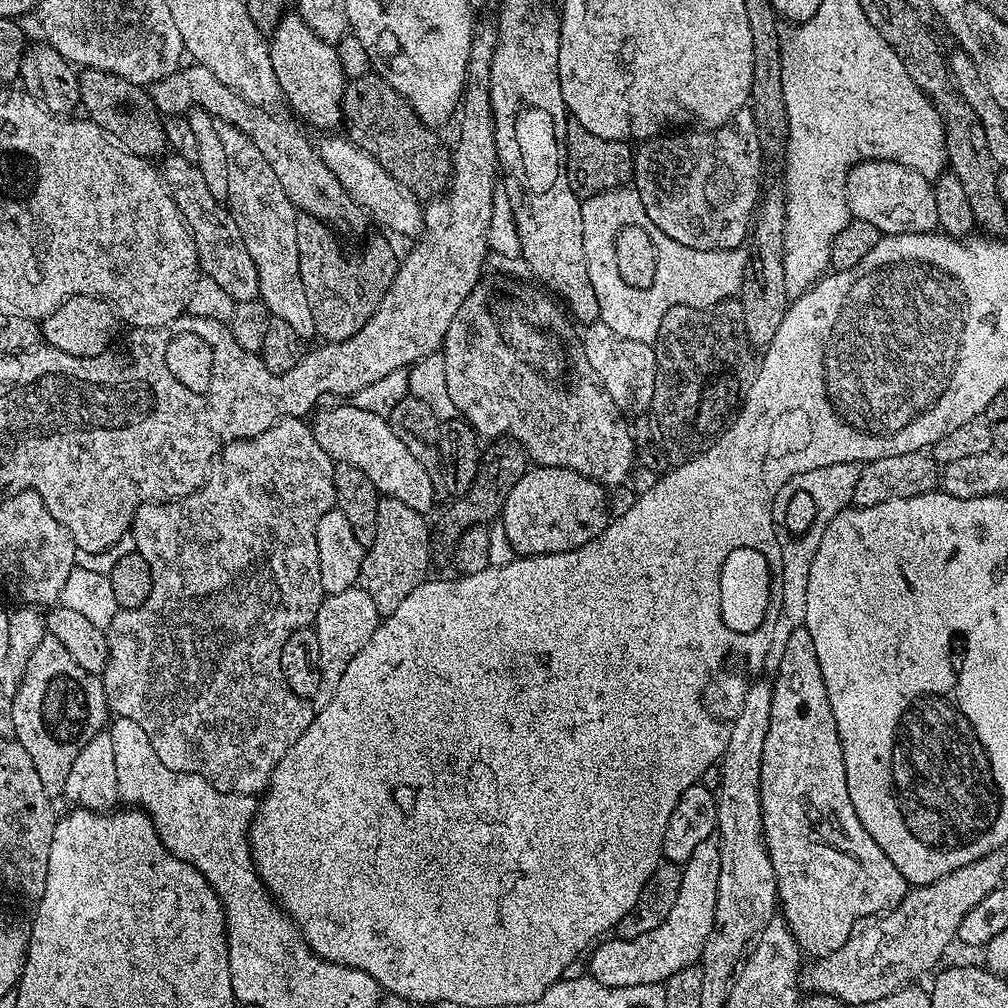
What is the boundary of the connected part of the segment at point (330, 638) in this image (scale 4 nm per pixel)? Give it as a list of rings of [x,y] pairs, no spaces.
[[[359,586],[344,590],[341,593],[325,595],[324,600],[318,606],[314,627],[318,634],[318,662],[320,663],[320,685],[314,697],[317,709],[326,706],[330,698],[334,698],[334,690],[346,674],[346,666],[350,666],[350,658],[370,642],[370,634],[374,634],[376,627],[380,625],[381,614],[378,606],[366,590]]]

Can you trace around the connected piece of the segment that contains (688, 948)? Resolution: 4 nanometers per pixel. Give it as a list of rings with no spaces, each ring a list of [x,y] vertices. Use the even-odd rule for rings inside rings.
[[[715,839],[702,842],[688,861],[682,865],[682,890],[666,914],[664,924],[650,934],[642,934],[633,940],[608,938],[597,943],[587,957],[587,975],[606,987],[642,986],[661,984],[678,970],[696,964],[704,953],[704,943],[714,926],[714,906],[720,877],[720,846]],[[592,956],[592,957],[591,957]]]

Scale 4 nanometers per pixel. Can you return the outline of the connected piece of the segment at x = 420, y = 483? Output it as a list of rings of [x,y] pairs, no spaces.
[[[352,402],[337,404],[340,404],[337,408],[317,411],[316,421],[311,421],[310,427],[318,446],[322,446],[333,461],[358,466],[358,470],[362,470],[362,474],[374,482],[377,492],[398,498],[398,502],[406,502],[410,510],[431,513],[432,503],[436,500],[433,473],[425,468],[419,455],[416,457],[404,445],[405,437],[381,413],[358,408]]]

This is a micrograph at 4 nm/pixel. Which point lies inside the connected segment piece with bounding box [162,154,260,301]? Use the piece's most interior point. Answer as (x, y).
(221, 249)

